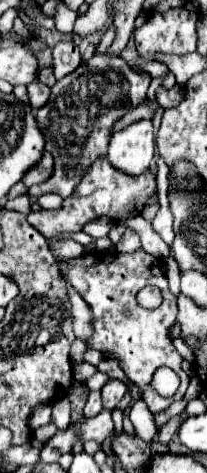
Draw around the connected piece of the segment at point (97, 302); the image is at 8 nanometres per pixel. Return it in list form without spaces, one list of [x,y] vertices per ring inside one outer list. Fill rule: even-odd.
[[[142,248],[132,254],[120,254],[120,252],[108,252],[108,254],[82,254],[78,258],[66,260],[66,280],[76,288],[76,292],[88,302],[88,306],[94,312],[94,336],[88,342],[94,350],[108,350],[114,352],[120,360],[122,370],[126,376],[144,392],[144,400],[152,414],[164,412],[172,402],[178,402],[184,398],[188,388],[188,374],[182,370],[182,358],[172,346],[170,328],[176,324],[178,318],[178,304],[176,296],[168,290],[168,280],[164,274],[164,262],[160,258],[154,258],[152,254],[144,252]],[[144,286],[158,286],[164,294],[164,302],[156,310],[144,310],[136,302],[136,292]],[[168,366],[180,376],[180,388],[172,398],[160,398],[156,390],[150,386],[152,374],[156,368]]]

